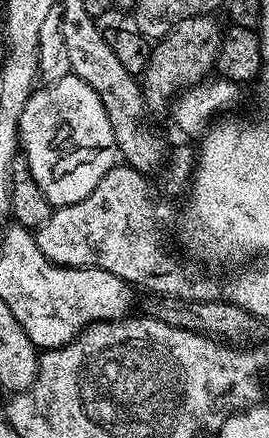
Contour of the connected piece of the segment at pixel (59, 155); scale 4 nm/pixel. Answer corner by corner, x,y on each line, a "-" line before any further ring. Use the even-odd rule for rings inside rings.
74,75
34,88
31,99
27,99
27,107
23,107
23,115
19,119
19,131
24,160
39,183
43,195
54,203
70,205
87,199
91,191
95,191
97,179
105,175
119,161
111,120
107,117
107,111
104,110
99,95
87,82

